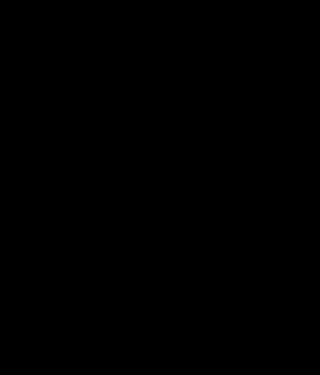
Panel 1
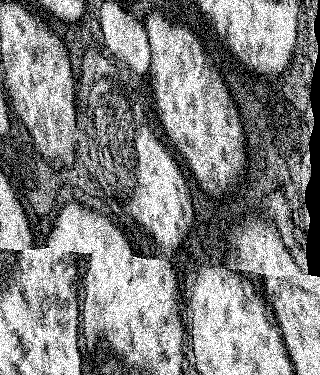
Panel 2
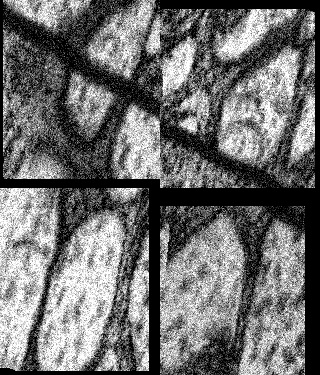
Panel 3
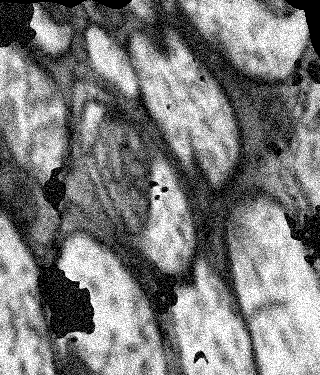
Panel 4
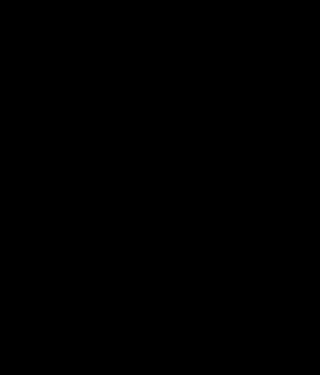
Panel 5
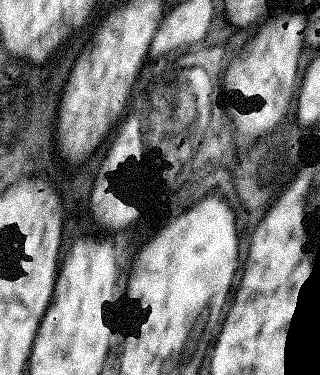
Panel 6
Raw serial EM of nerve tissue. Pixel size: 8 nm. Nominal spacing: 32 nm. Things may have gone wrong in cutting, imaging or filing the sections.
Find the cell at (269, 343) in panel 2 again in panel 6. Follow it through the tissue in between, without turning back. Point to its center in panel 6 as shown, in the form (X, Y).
(72, 344)

